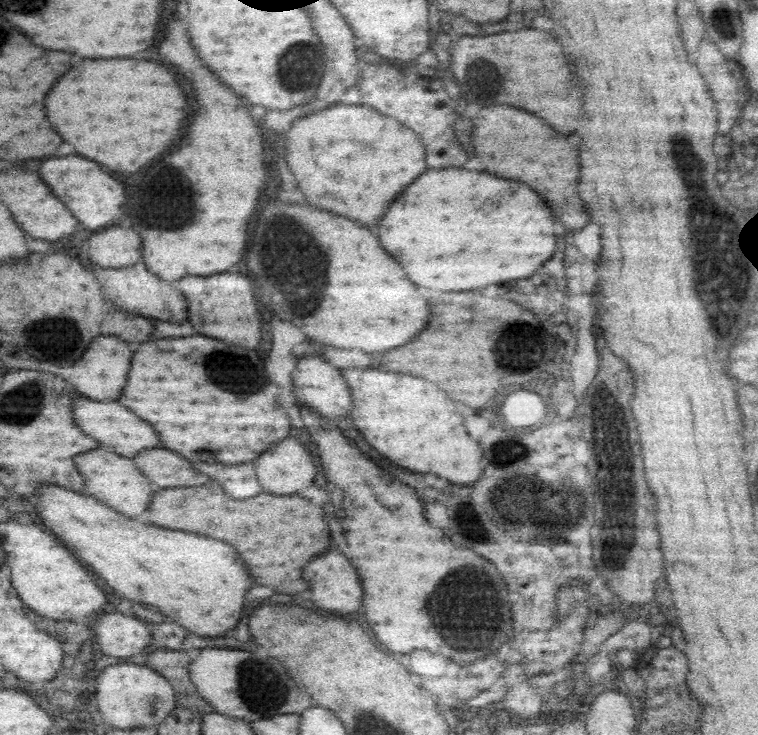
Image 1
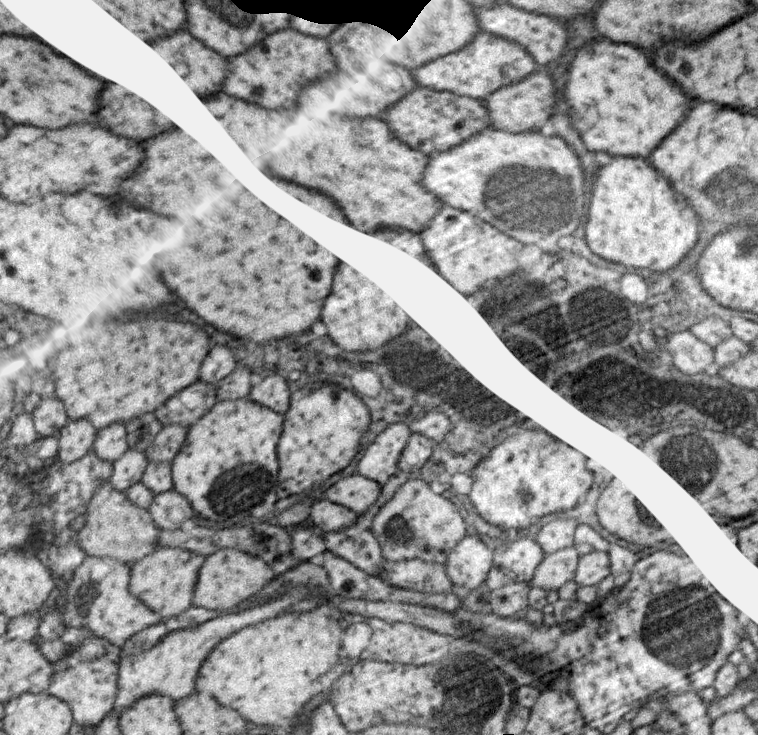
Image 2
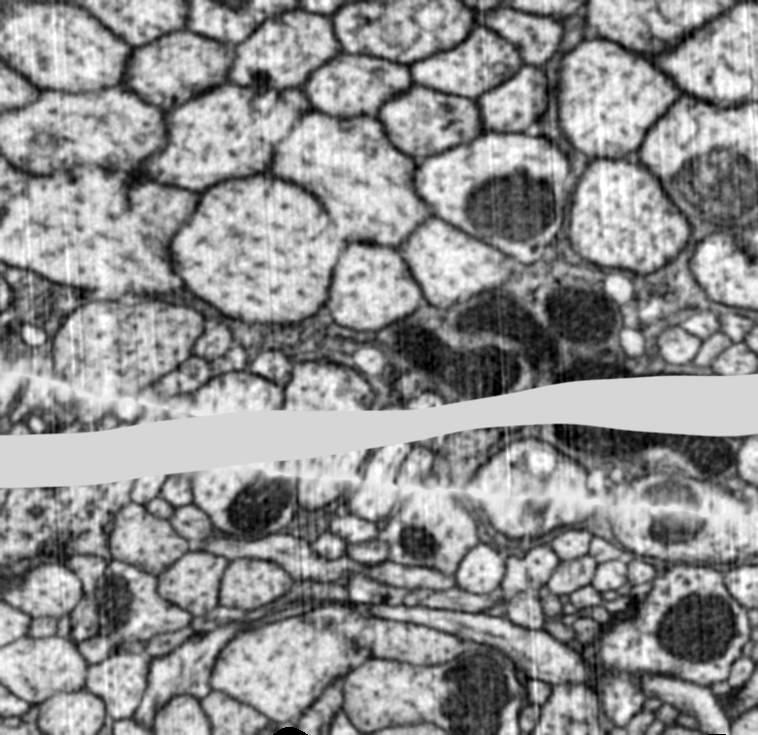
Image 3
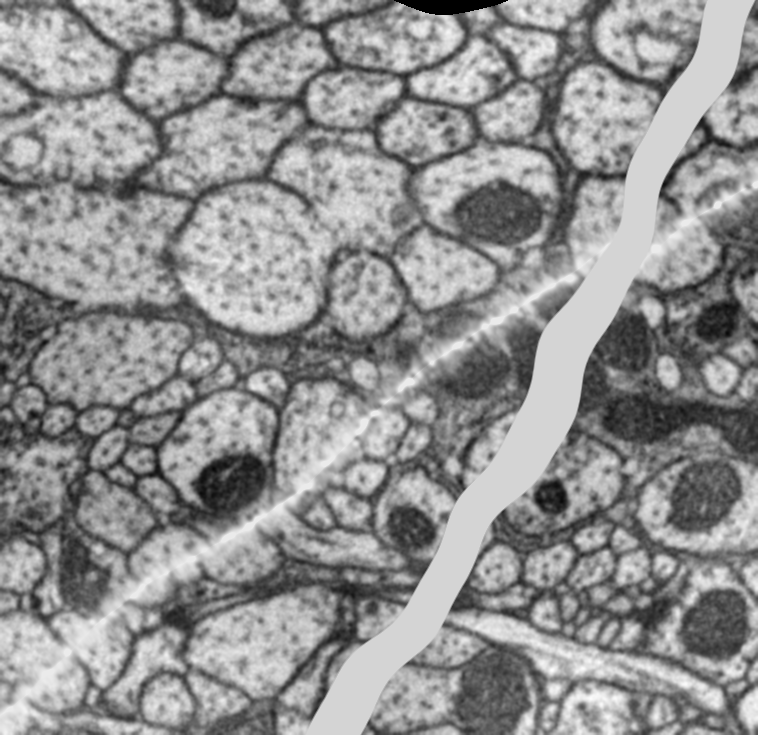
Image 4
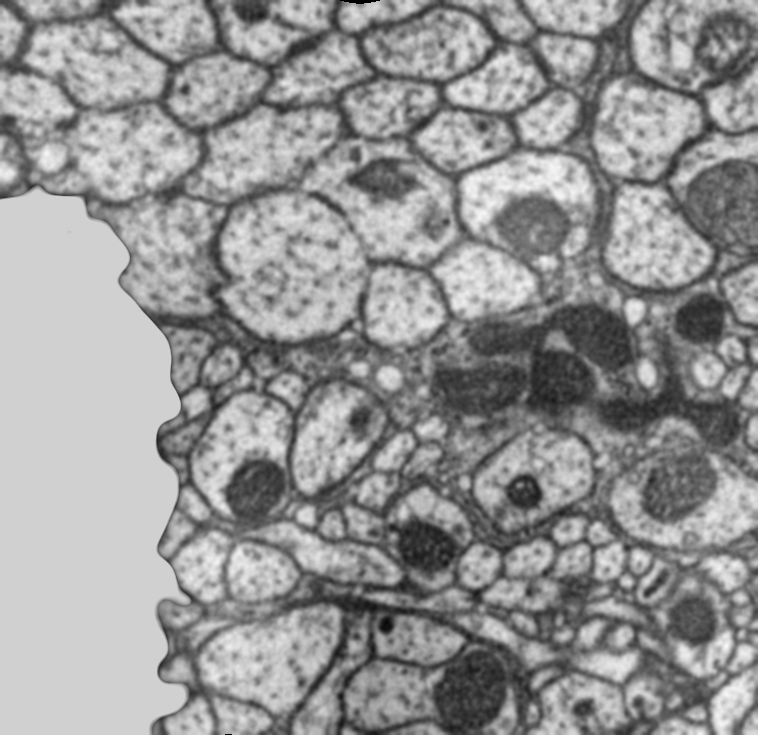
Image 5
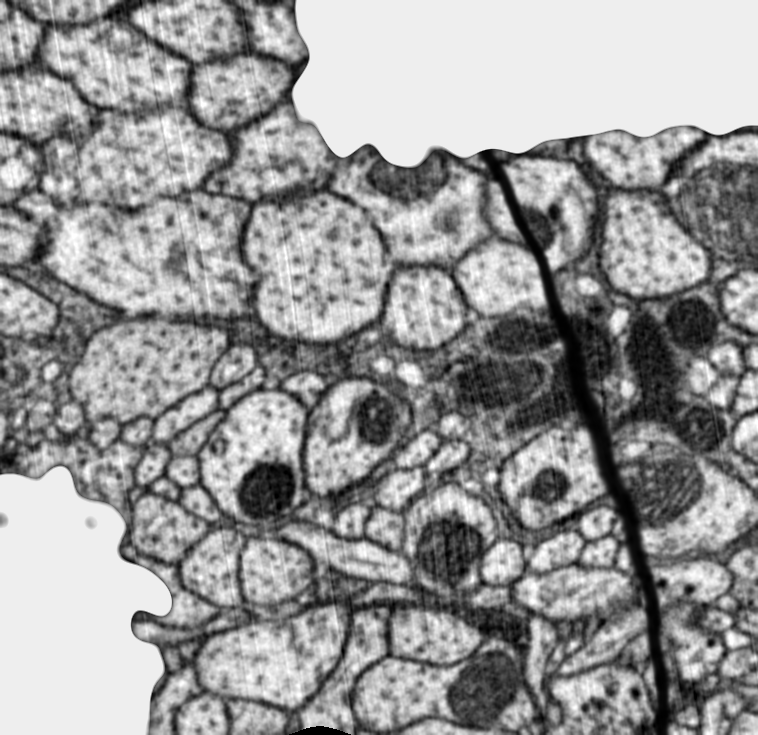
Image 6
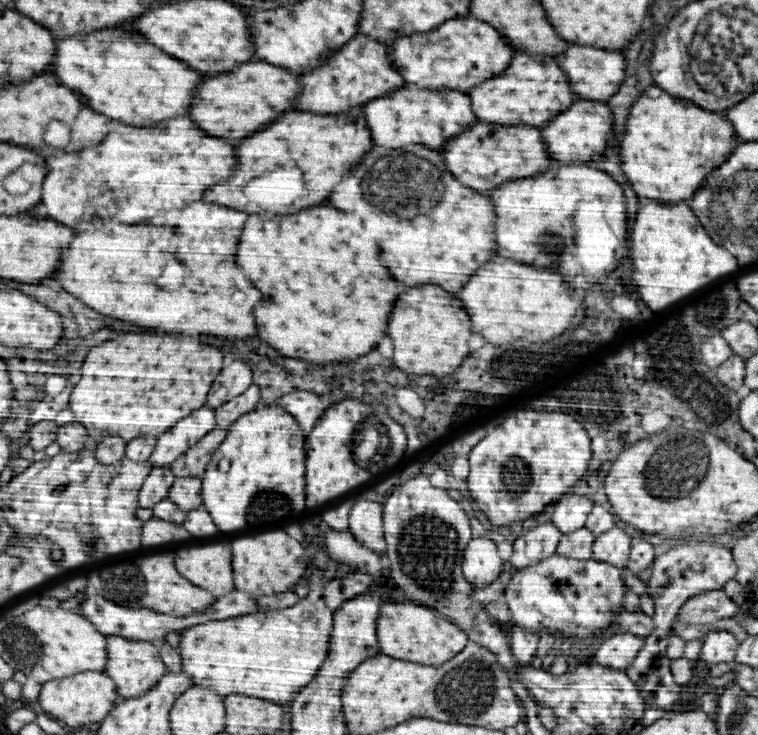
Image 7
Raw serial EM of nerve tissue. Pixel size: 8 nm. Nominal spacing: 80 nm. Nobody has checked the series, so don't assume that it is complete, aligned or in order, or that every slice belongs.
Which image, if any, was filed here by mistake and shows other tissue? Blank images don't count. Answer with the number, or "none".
1

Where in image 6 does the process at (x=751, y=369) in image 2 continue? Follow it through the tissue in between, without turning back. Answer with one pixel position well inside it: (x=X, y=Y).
(x=754, y=390)

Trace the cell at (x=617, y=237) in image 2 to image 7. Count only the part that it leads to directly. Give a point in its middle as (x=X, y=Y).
(x=678, y=271)

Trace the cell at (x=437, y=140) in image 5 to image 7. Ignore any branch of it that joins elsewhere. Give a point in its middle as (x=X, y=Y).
(x=486, y=155)

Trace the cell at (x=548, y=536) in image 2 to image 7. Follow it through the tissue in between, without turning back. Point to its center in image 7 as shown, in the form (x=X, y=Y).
(x=570, y=514)

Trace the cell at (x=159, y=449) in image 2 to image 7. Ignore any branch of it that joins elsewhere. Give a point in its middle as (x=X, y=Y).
(x=193, y=463)

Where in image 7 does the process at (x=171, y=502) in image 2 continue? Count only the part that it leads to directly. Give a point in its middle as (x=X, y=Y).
(x=199, y=523)

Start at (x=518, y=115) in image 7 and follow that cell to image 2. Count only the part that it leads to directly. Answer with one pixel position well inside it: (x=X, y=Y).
(x=489, y=63)

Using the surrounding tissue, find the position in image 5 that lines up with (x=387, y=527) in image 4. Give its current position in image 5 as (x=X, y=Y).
(x=394, y=539)

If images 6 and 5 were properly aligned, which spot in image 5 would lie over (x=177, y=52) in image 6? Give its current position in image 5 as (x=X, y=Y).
(x=169, y=54)

